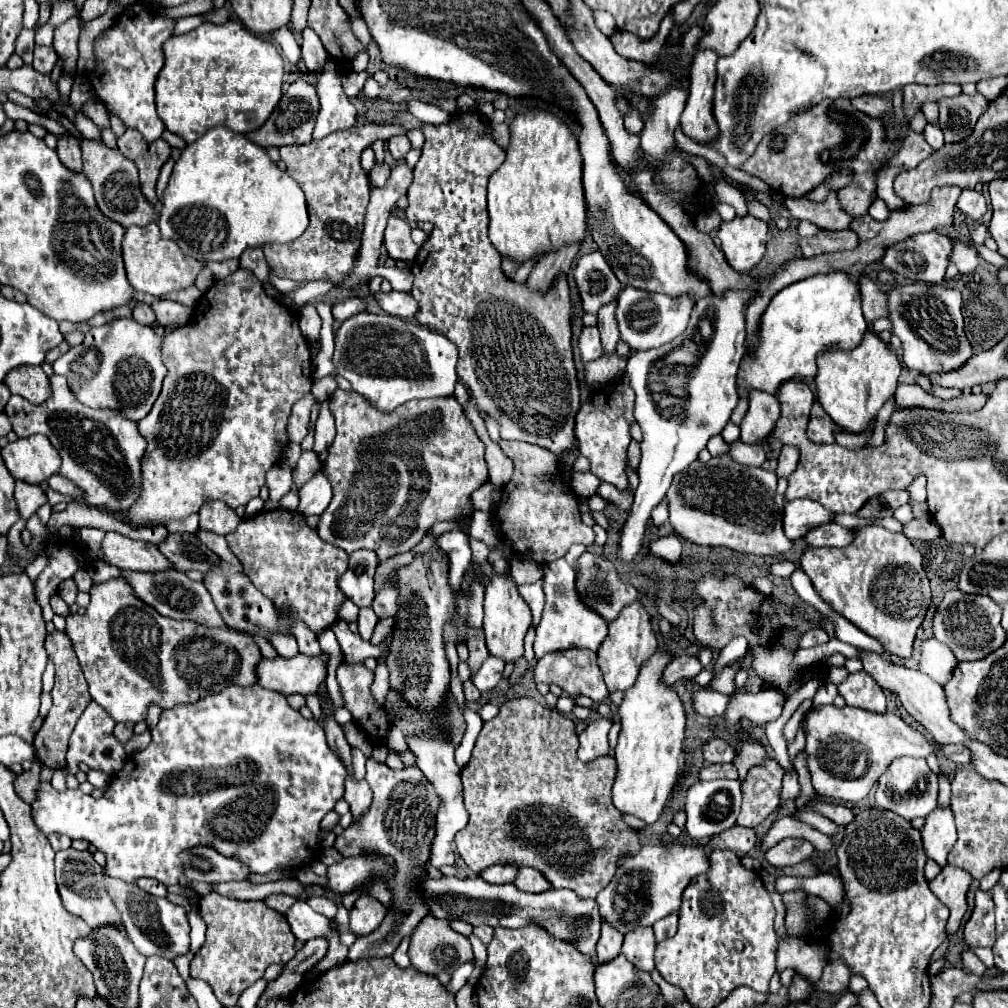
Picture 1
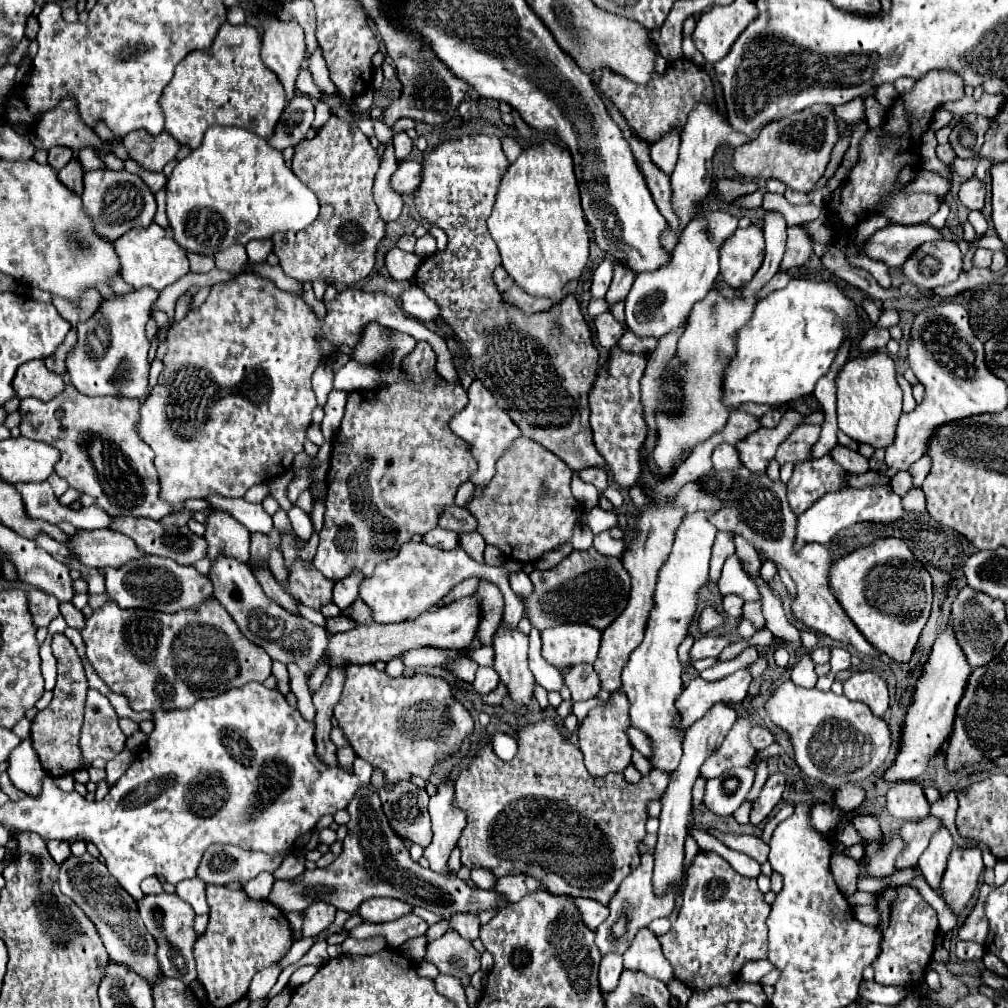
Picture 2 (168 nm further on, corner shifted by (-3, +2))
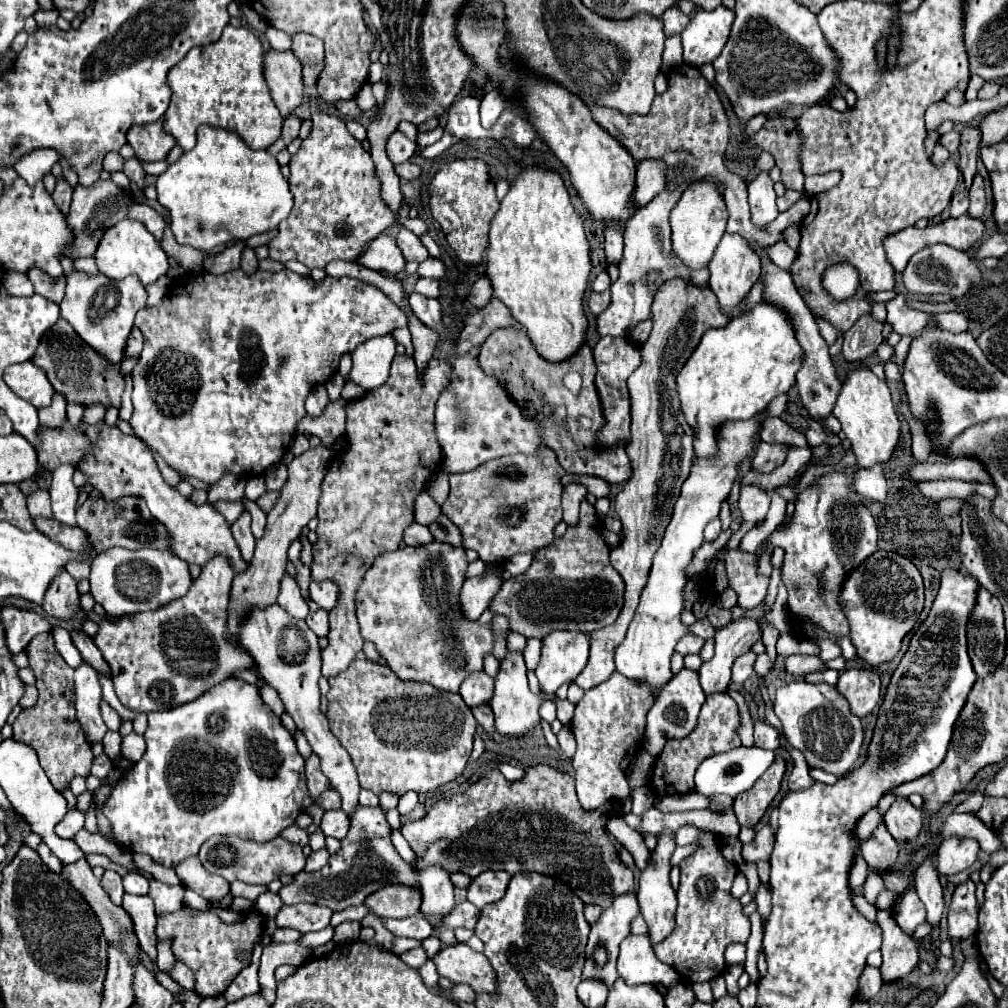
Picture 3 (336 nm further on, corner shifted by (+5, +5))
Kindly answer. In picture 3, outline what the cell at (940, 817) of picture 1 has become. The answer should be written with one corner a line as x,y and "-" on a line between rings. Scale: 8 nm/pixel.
925,859
915,871
915,891
927,907
927,921
937,925
943,913
943,889
939,883
939,873
931,859

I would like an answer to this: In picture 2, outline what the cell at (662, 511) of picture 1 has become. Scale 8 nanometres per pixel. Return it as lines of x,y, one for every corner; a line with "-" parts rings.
789,410
773,430
759,428
751,436
747,436
743,442
737,444
737,452
739,452
741,462
751,472
765,474
767,464
775,458
777,446
799,426
801,420
803,420
803,416
799,412

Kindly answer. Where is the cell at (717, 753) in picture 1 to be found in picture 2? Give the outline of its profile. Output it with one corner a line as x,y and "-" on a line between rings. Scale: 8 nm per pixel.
753,726
749,738
751,738
751,744
753,744
757,750
765,750
765,748
769,748
771,744
777,742
775,734
773,734
771,730
767,730
767,728
761,728
761,726

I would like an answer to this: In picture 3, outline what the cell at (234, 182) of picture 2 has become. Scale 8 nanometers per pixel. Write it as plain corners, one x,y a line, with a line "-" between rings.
203,125
197,129
197,145
183,153
181,159
177,159
175,163
169,165
169,169
165,173
159,175
157,179
157,201
171,213
171,229
175,233
175,239
181,243
181,245
191,245
195,249
201,249
201,251
211,251
215,249
217,245
221,243
229,243
229,241
243,241
243,239
249,239
253,235
259,235
259,233
265,233
269,229
275,229
283,219
289,217
291,209
293,209
293,197
291,197
291,189
289,189
289,183
287,179
281,175
281,167
277,163
275,157
271,157
271,153
267,153
265,149
251,149
243,139
239,139
237,133
229,131
229,129
219,129
219,127
209,127
209,125

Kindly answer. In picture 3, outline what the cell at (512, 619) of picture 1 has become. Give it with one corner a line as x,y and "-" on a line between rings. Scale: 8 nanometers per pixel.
507,649
505,657
499,661
499,673
495,677
495,691
491,699
491,707
495,713
495,727
501,735
519,737
529,733
539,723
539,705
543,703
543,697
531,693
527,685
527,669
521,651

